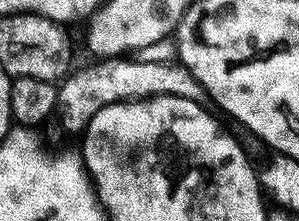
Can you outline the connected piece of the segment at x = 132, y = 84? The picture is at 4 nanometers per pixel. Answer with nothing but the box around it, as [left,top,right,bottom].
[58,57,207,129]

